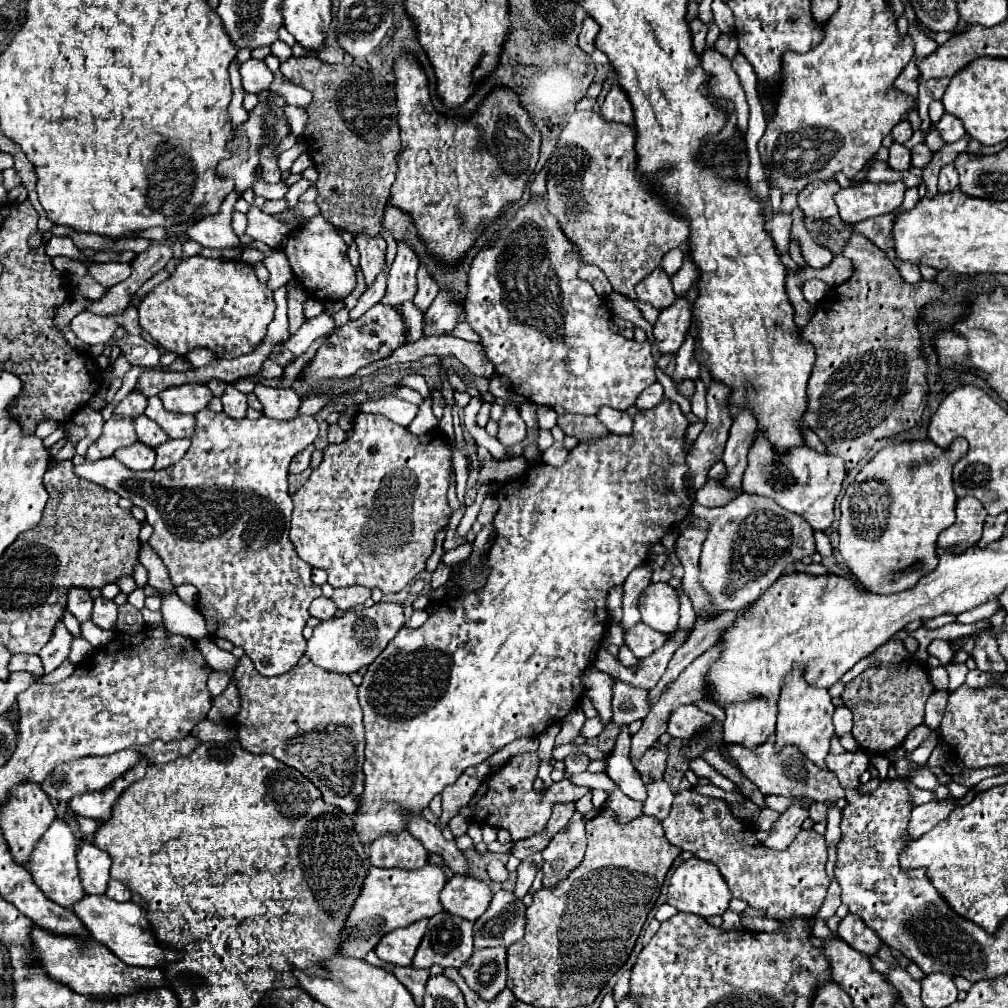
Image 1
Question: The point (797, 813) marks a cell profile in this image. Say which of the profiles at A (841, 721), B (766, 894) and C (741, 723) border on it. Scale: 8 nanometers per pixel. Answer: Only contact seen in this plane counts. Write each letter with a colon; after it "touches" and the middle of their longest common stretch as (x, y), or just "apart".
A: apart
B: touches (781, 850)
C: apart

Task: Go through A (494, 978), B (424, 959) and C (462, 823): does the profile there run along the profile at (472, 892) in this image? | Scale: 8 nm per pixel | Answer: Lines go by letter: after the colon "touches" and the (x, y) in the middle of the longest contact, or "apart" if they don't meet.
A: apart
B: touches (457, 916)
C: apart

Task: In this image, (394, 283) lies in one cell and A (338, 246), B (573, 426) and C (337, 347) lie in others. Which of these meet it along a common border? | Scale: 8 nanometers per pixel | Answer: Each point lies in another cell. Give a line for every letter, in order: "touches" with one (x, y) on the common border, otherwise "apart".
A: apart
B: apart
C: touches (389, 306)

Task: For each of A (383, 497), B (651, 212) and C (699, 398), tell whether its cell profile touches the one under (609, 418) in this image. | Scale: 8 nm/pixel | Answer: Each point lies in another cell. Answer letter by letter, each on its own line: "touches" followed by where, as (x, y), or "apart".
A: apart
B: apart
C: apart

